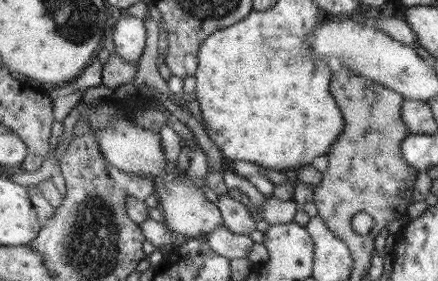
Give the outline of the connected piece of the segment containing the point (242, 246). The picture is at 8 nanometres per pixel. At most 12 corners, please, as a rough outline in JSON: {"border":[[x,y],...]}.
{"border":[[224,225],[204,235],[214,252],[228,260],[247,259],[250,236]]}

